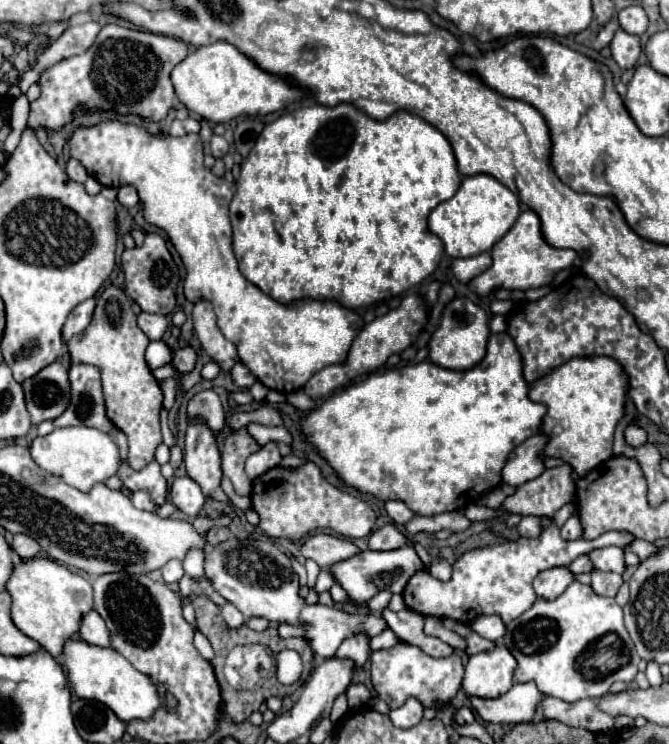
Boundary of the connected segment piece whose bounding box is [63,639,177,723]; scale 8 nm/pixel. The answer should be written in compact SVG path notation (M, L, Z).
M67 639L65 651L63 651L63 665L69 673L69 683L73 685L77 697L81 699L93 699L109 709L123 721L129 723L133 719L149 721L157 709L175 711L177 699L169 693L163 693L159 685L151 681L145 673L137 671L125 657L121 657L115 649L101 649L95 645L89 645L81 639Z

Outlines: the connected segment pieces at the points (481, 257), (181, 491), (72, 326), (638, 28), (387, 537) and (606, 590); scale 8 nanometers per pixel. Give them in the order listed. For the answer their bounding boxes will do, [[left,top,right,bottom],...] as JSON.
[[451,253,491,284],[169,477,205,517],[63,299,95,341],[617,7,647,35],[369,523,407,551],[591,569,623,597]]

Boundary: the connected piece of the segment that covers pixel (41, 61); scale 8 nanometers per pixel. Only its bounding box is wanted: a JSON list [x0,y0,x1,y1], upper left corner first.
[19,21,101,93]

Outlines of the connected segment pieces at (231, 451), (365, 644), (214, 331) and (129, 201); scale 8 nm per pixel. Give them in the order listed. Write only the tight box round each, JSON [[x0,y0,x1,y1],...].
[[221,429,261,495],[337,635,369,669],[193,301,239,371],[117,185,139,207]]

